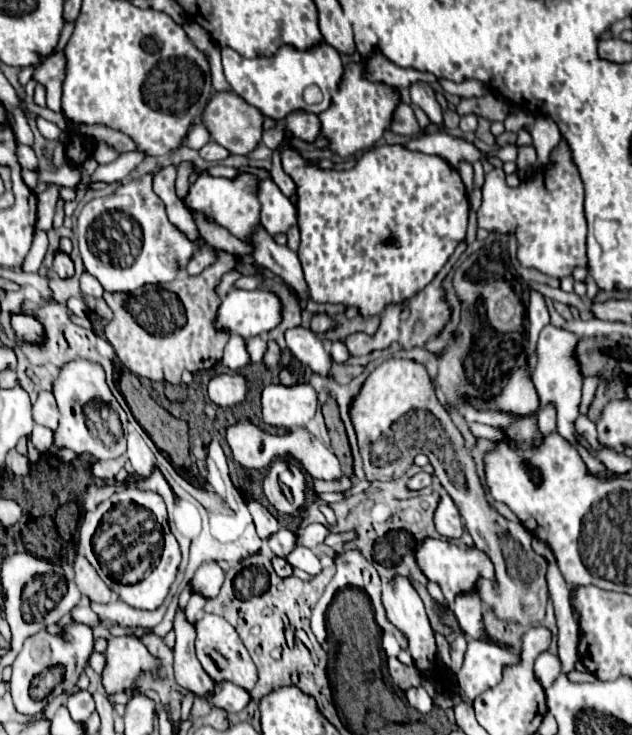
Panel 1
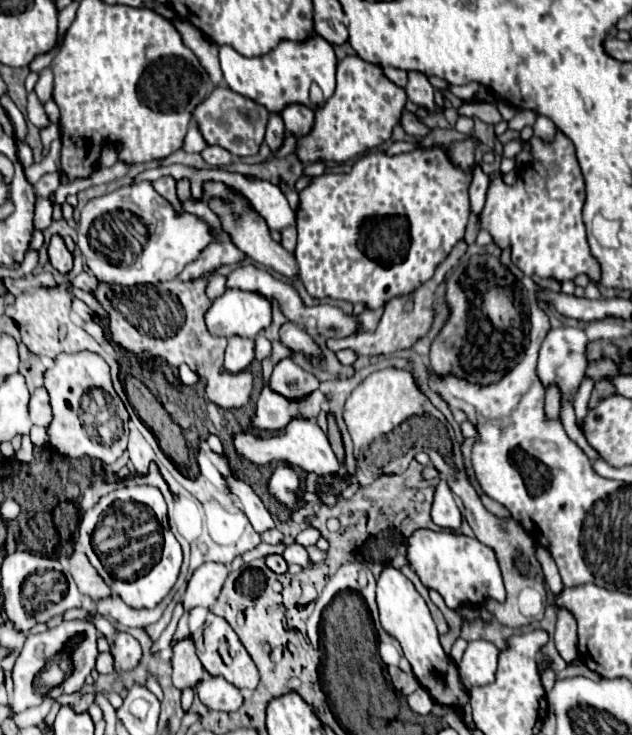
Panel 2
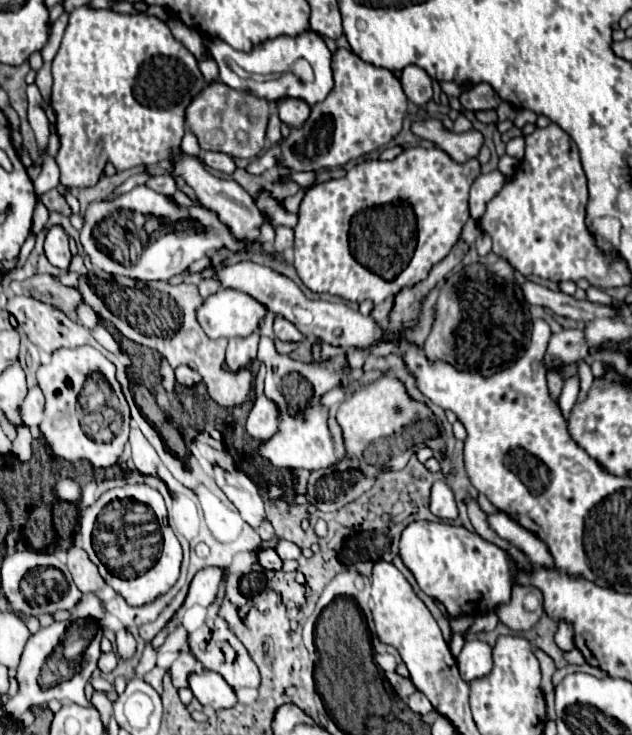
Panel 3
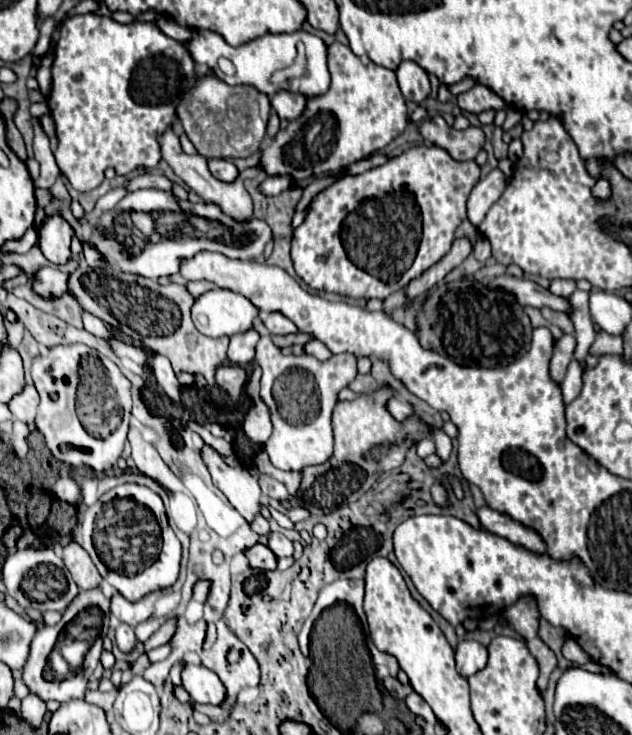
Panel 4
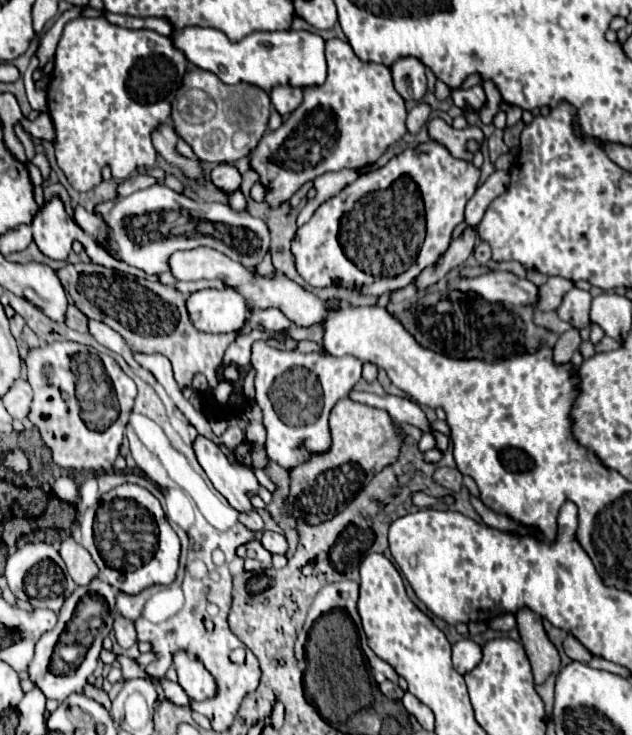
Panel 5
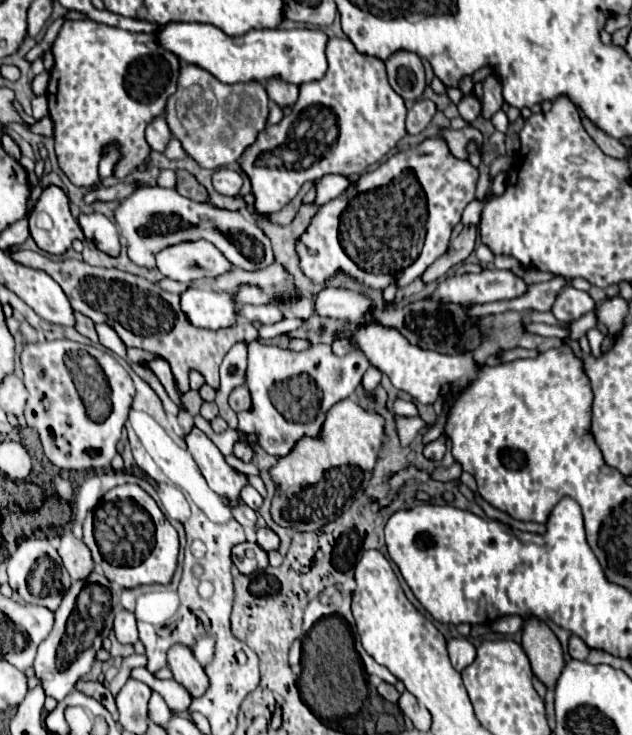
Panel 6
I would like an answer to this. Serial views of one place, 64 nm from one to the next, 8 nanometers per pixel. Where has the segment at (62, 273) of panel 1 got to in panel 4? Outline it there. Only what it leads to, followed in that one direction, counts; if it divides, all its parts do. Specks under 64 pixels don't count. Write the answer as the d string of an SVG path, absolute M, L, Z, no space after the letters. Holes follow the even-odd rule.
M54 214L36 226L36 232L42 254L52 264L66 264L70 258L70 240L74 236L72 226L60 214Z

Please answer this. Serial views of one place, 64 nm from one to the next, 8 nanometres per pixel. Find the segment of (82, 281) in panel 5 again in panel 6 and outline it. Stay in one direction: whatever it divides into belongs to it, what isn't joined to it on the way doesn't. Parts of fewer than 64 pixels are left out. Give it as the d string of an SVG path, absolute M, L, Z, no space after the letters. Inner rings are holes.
M12 248L4 252L14 262L34 268L34 270L42 270L48 276L52 276L62 286L64 294L70 298L70 304L74 306L76 312L92 318L96 324L104 322L110 328L114 328L126 346L142 348L142 350L164 356L170 362L172 374L182 392L188 392L190 370L198 370L206 378L206 384L218 390L220 388L218 368L224 356L228 354L228 350L238 342L250 344L252 340L258 338L258 330L240 315L237 315L236 324L232 328L214 331L190 326L190 322L180 310L180 296L160 290L158 286L154 286L154 282L148 282L146 278L134 276L116 268L96 268L74 258L52 260L38 252L12 250Z

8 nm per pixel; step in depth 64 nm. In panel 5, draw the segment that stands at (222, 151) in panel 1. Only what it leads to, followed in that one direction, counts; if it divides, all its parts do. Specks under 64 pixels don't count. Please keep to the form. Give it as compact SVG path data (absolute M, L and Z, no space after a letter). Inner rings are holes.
M222 164L222 166L214 166L212 182L214 182L214 186L218 190L222 190L226 194L232 194L232 192L236 192L240 188L242 176L232 164Z

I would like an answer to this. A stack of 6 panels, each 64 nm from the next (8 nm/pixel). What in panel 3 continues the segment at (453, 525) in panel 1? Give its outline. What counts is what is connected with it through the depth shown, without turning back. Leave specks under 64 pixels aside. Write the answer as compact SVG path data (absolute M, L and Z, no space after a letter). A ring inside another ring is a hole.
M436 480L432 484L432 502L430 502L430 510L440 518L440 520L448 520L452 522L458 516L458 508L454 502L454 494L450 490L450 486L444 480Z

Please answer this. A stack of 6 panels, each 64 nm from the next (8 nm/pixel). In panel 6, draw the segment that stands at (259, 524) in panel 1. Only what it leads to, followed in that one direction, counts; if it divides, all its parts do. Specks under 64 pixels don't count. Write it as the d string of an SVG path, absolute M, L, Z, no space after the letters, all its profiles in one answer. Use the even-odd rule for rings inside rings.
M196 426L186 434L184 440L210 490L220 496L226 496L232 504L236 504L240 500L240 490L248 484L246 478L226 464L216 444Z

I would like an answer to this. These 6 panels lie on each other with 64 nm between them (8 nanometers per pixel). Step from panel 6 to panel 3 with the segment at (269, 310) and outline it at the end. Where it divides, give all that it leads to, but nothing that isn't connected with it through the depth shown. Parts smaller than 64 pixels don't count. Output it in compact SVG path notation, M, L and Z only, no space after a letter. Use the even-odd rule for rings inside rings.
M276 316L276 320L274 320L274 334L276 334L276 338L280 338L280 340L292 340L292 342L300 342L304 336L302 334L298 334L298 330L294 330L294 324L292 322L286 322L286 318L282 318L282 316Z

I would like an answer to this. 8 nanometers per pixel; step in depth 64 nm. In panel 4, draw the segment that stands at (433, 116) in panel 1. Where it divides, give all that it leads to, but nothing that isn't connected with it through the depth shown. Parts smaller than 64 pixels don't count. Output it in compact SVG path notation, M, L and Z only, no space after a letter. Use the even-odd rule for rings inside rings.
M406 60L398 66L396 78L398 78L398 86L402 90L402 96L406 100L420 104L430 94L430 82L428 82L426 70L422 70L412 60Z

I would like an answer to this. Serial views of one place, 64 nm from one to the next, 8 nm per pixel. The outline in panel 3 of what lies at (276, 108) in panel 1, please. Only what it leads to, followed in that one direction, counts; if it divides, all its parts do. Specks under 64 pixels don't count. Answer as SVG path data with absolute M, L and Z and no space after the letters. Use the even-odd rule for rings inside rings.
M306 30L302 34L296 34L296 36L278 36L278 38L272 38L272 40L266 40L258 46L254 46L250 52L242 52L242 50L234 50L232 46L228 46L226 42L218 40L218 38L212 38L212 36L202 36L202 44L206 48L206 56L216 60L218 64L218 70L220 70L220 80L224 84L228 84L230 88L236 88L236 90L254 90L254 94L258 94L258 98L266 98L268 102L276 102L278 98L302 98L306 100L310 106L314 106L314 102L322 102L328 92L332 90L334 86L334 80L332 80L332 70L330 70L330 58L332 58L332 52L328 50L326 42L322 40L322 36L318 36L316 32L312 30ZM298 58L306 58L314 70L314 80L312 82L304 82L300 80L298 76L294 74L286 74L286 68L292 66ZM224 60L234 60L240 68L242 68L242 76L234 74ZM274 72L282 72L282 78L280 80L266 80L268 74L274 74Z

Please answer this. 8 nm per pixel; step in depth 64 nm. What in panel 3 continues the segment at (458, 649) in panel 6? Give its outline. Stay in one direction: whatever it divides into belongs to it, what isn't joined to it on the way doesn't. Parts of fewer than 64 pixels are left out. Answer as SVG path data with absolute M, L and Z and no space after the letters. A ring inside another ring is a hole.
M466 640L464 648L458 656L458 670L460 676L466 682L472 682L474 678L482 678L482 674L490 672L490 646L482 640Z

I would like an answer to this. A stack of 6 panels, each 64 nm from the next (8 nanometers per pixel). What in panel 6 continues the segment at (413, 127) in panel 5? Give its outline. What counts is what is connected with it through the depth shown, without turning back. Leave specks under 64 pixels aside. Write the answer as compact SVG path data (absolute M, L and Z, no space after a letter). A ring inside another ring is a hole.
M416 100L416 104L408 110L406 118L408 134L420 134L428 126L434 114L436 114L436 104L432 100Z

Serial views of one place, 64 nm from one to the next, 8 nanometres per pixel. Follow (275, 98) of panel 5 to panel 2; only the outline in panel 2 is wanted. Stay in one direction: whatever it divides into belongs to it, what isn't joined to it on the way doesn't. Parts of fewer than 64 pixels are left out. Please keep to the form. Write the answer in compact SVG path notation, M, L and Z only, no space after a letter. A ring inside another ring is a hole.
M288 104L282 112L280 112L286 128L294 134L294 136L302 136L310 132L310 126L314 122L314 110L304 106L304 104Z

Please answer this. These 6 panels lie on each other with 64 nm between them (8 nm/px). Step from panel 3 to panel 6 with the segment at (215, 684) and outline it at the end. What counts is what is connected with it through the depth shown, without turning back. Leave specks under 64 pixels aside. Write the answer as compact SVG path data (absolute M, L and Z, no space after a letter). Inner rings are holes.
M174 644L168 650L166 660L168 660L168 668L172 670L174 680L182 684L192 694L192 698L198 698L206 692L206 686L208 686L206 672L198 664L198 660L192 656L188 646Z

